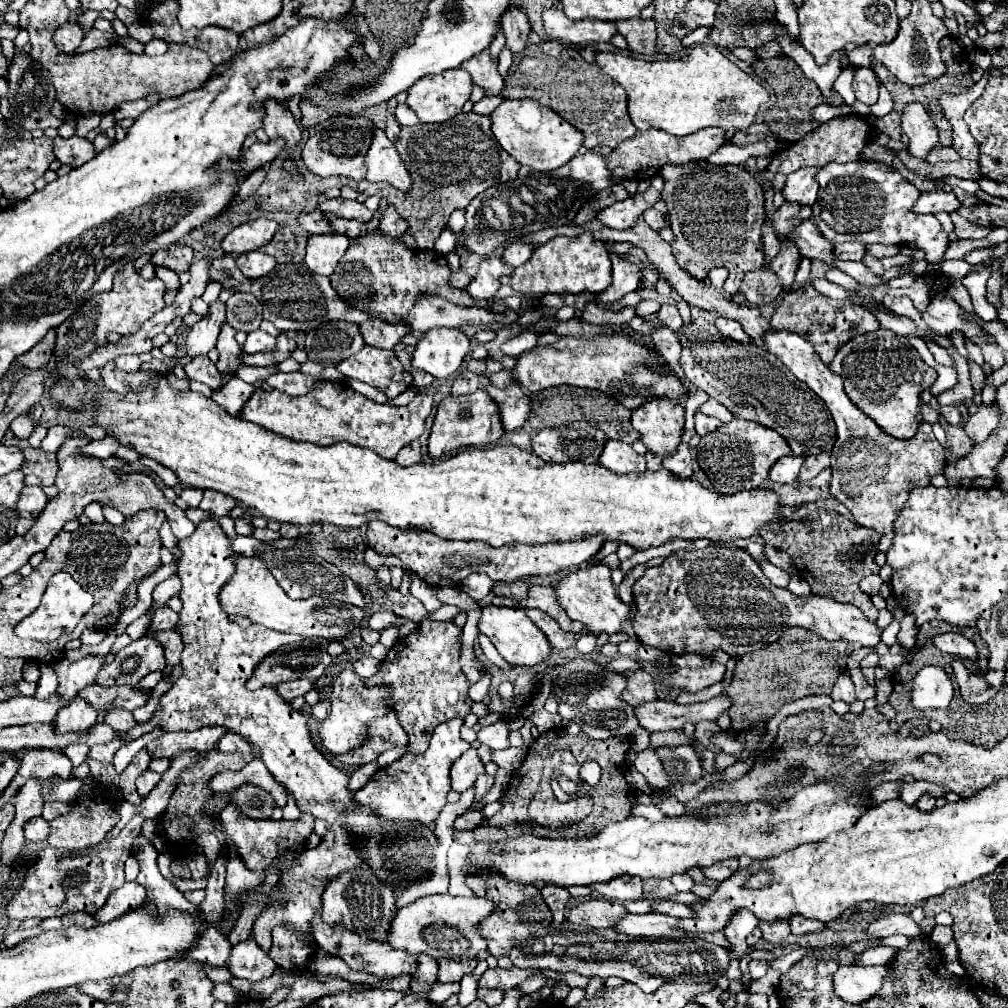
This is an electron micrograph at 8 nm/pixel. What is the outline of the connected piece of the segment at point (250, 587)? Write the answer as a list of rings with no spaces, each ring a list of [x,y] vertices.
[[[242,558],[236,564],[234,578],[222,588],[220,602],[224,604],[224,610],[234,616],[246,616],[250,622],[264,624],[270,630],[276,632],[288,632],[288,634],[300,634],[300,636],[312,636],[312,638],[342,638],[346,634],[352,634],[362,622],[364,622],[364,610],[336,602],[336,600],[324,600],[322,596],[312,596],[304,600],[292,600],[280,584],[274,580],[272,572],[260,558]]]

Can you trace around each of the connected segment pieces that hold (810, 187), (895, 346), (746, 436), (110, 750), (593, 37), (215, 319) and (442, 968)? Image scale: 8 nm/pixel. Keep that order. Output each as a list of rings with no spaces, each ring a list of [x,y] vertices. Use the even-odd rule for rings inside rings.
[[[808,166],[800,168],[792,174],[788,174],[786,184],[784,184],[784,198],[790,202],[800,202],[800,204],[814,204],[818,196],[818,182],[814,176],[820,172],[818,166]]]
[[[880,328],[852,338],[840,348],[830,370],[844,380],[852,404],[870,416],[888,436],[908,440],[920,426],[920,394],[936,380],[936,370],[926,366],[908,338]]]
[[[734,418],[732,422],[722,424],[716,432],[702,436],[696,450],[698,450],[700,468],[708,474],[714,488],[724,494],[758,488],[762,480],[768,476],[770,466],[780,456],[790,454],[788,442],[778,432],[774,432],[772,428],[760,426],[756,422],[740,420],[740,418]]]
[[[114,740],[112,744],[98,744],[96,748],[92,748],[92,754],[88,754],[88,756],[98,762],[112,762],[114,754],[118,752],[118,748],[122,744],[124,744],[124,740]]]
[[[550,8],[542,14],[546,34],[562,44],[590,44],[590,42],[610,42],[618,32],[614,22],[604,20],[570,20],[562,8]]]
[[[214,300],[208,308],[208,314],[198,320],[186,338],[186,354],[188,356],[198,356],[198,354],[208,354],[216,346],[216,338],[220,334],[220,326],[226,322],[226,306],[220,300]]]
[[[446,960],[438,962],[438,982],[460,982],[464,974],[470,974],[476,968],[476,960]]]

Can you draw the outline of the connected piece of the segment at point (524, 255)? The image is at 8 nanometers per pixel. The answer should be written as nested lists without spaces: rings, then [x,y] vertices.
[[[516,240],[516,242],[512,242],[512,244],[508,244],[508,246],[504,248],[502,260],[504,260],[504,264],[516,268],[516,266],[524,264],[524,262],[530,258],[530,254],[532,254],[532,246]]]

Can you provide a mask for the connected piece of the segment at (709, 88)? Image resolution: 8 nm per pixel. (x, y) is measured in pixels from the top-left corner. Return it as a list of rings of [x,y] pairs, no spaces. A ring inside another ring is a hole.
[[[708,42],[694,46],[688,56],[678,60],[650,62],[612,52],[596,52],[596,64],[626,90],[628,114],[640,132],[656,128],[674,136],[686,136],[706,126],[746,130],[770,98],[760,82]]]

